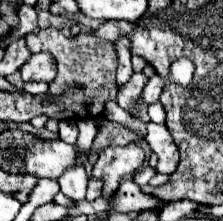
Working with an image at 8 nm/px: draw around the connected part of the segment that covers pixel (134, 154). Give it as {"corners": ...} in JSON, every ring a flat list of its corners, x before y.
{"corners":[[138,144,104,148,100,152,98,162,92,168,92,176,104,182,102,196,112,198,122,182,122,176,136,174,142,168,144,160,146,160,144,150]]}

